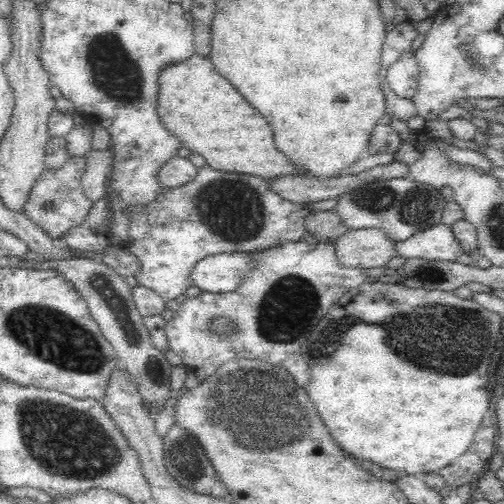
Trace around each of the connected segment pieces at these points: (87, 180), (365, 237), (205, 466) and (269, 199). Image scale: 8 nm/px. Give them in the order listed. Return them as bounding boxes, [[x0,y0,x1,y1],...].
[[82,148,113,203],[334,229,395,268],[162,428,229,500],[129,165,310,301]]

